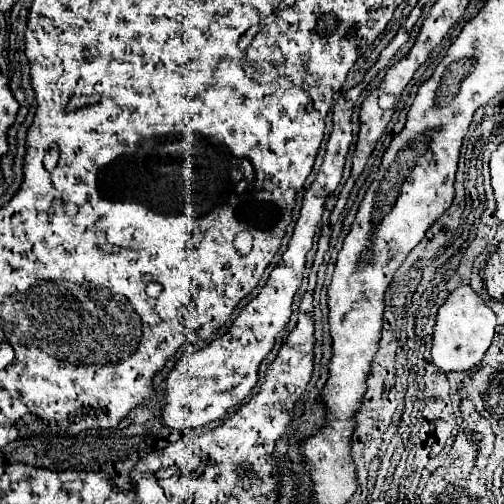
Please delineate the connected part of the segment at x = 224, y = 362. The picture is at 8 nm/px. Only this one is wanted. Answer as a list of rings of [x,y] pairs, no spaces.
[[[364,80],[348,90],[344,98],[348,102],[336,102],[332,108],[332,122],[334,130],[326,144],[324,162],[316,174],[314,184],[304,194],[302,212],[294,226],[294,234],[288,242],[286,252],[282,254],[282,260],[276,264],[276,268],[270,272],[266,286],[246,304],[240,312],[240,316],[234,320],[230,330],[214,340],[210,346],[192,352],[184,356],[174,370],[168,374],[166,380],[166,408],[162,410],[162,420],[166,420],[166,426],[176,430],[190,430],[202,424],[208,424],[212,420],[220,420],[232,406],[238,406],[256,386],[258,382],[258,368],[264,362],[264,358],[274,348],[276,338],[282,334],[282,330],[288,326],[292,316],[292,298],[298,292],[302,284],[306,254],[312,248],[312,238],[316,232],[316,224],[320,222],[324,214],[324,206],[338,188],[342,180],[342,168],[348,154],[348,148],[352,144],[352,112],[358,100],[358,94],[366,88]]]

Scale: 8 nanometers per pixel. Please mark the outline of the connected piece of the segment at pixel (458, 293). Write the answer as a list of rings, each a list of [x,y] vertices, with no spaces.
[[[458,286],[446,302],[440,306],[434,326],[434,344],[432,344],[432,358],[434,364],[444,372],[454,370],[470,370],[476,364],[480,364],[482,356],[492,344],[496,328],[496,314],[490,306],[470,288],[470,286]]]

